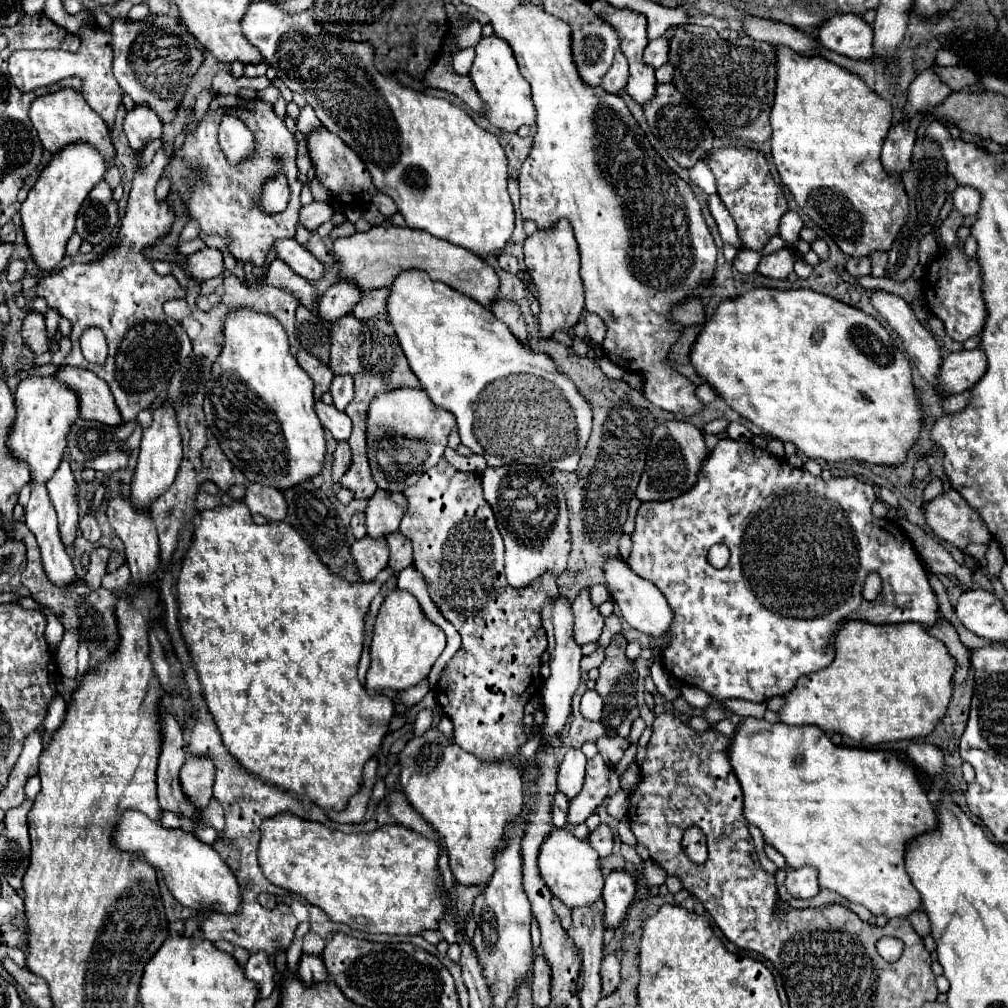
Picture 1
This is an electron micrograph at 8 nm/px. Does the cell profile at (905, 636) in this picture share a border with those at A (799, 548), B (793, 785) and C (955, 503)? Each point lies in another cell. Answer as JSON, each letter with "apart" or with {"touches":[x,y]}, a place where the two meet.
{"A":{"touches":[834,642]},"B":{"touches":[803,724]},"C":"apart"}

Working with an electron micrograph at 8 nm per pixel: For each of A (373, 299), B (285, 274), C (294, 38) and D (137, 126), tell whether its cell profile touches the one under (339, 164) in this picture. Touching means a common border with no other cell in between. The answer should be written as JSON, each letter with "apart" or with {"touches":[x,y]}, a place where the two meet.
{"A":"apart","B":"apart","C":{"touches":[351,150]},"D":"apart"}

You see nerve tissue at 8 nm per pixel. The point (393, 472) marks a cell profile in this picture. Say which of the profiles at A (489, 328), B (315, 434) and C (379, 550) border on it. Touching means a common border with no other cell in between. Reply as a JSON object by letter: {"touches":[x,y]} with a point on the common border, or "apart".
{"A":{"touches":[440,407]},"B":"apart","C":"apart"}

